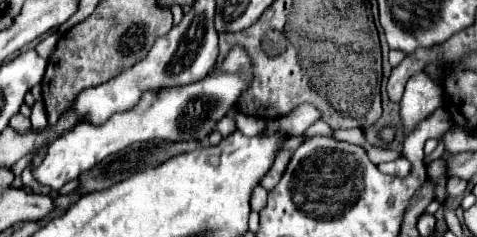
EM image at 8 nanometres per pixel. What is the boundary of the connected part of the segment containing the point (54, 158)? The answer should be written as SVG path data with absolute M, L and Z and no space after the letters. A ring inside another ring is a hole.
M234 45L226 53L222 65L218 65L202 81L194 81L192 85L182 85L174 89L144 91L138 101L138 107L124 113L114 113L102 125L94 125L88 119L78 121L74 127L66 129L66 133L62 133L58 139L50 143L44 161L40 163L40 167L34 169L34 177L42 185L48 185L52 191L58 191L86 169L92 169L98 161L126 149L132 143L204 141L214 131L214 125L222 117L226 117L230 109L236 107L244 89L250 87L250 81L252 81L250 55L242 45Z

